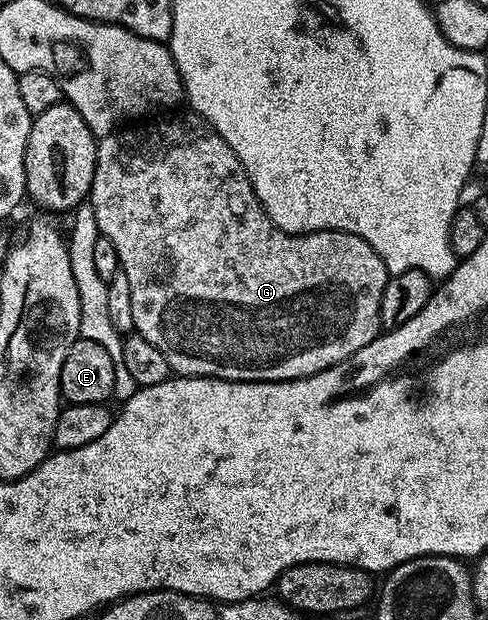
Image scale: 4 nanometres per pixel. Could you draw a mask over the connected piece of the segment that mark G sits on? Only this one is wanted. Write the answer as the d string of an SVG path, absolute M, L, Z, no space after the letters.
M172 117L169 121L156 120L160 119L152 119L135 127L124 127L109 137L99 138L90 204L100 228L100 236L114 243L114 251L118 251L120 260L120 272L130 279L135 332L154 343L154 347L166 355L166 363L173 374L182 377L217 377L223 381L293 381L350 360L355 353L362 351L362 347L380 336L382 291L390 274L370 243L358 239L358 235L333 229L299 235L282 231L269 219L262 203L256 198L254 187L238 155L234 155L232 148L205 121L187 121L184 117Z

